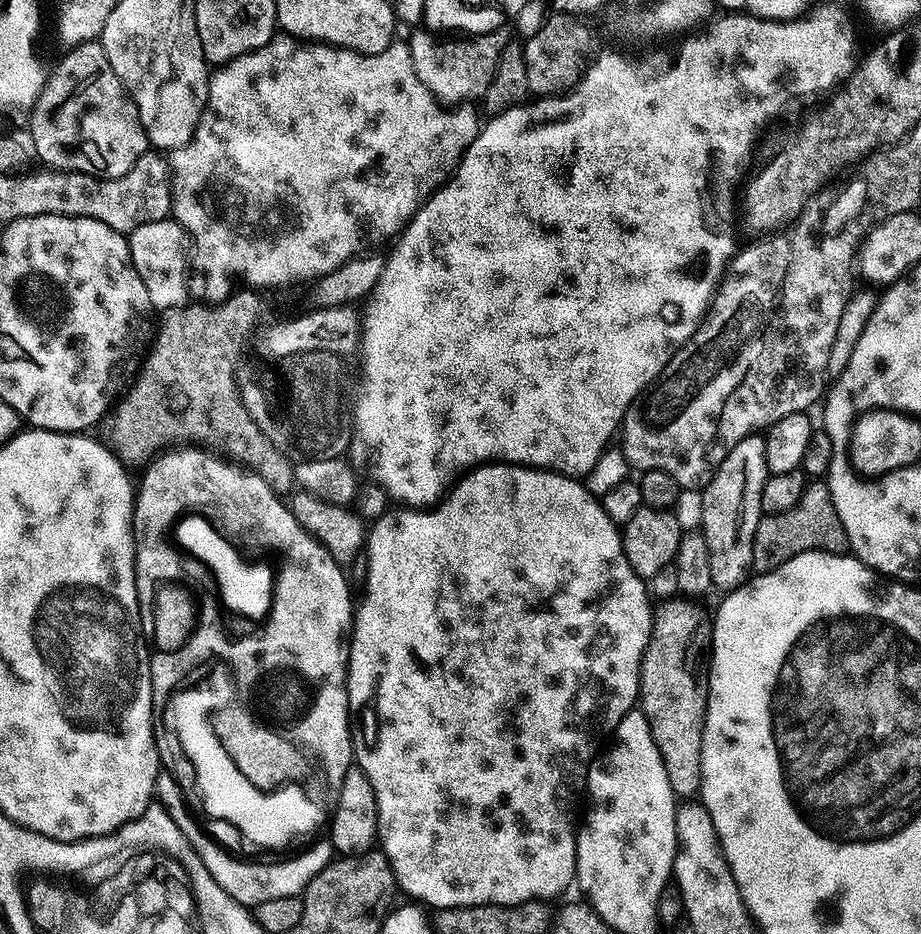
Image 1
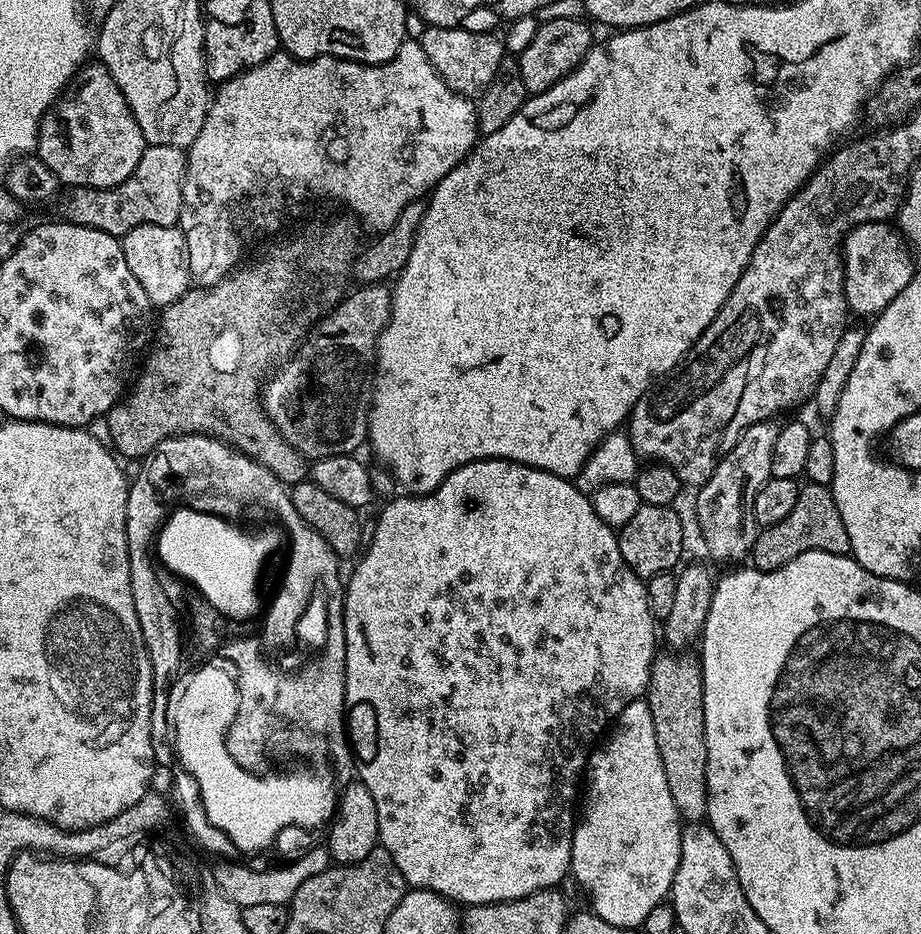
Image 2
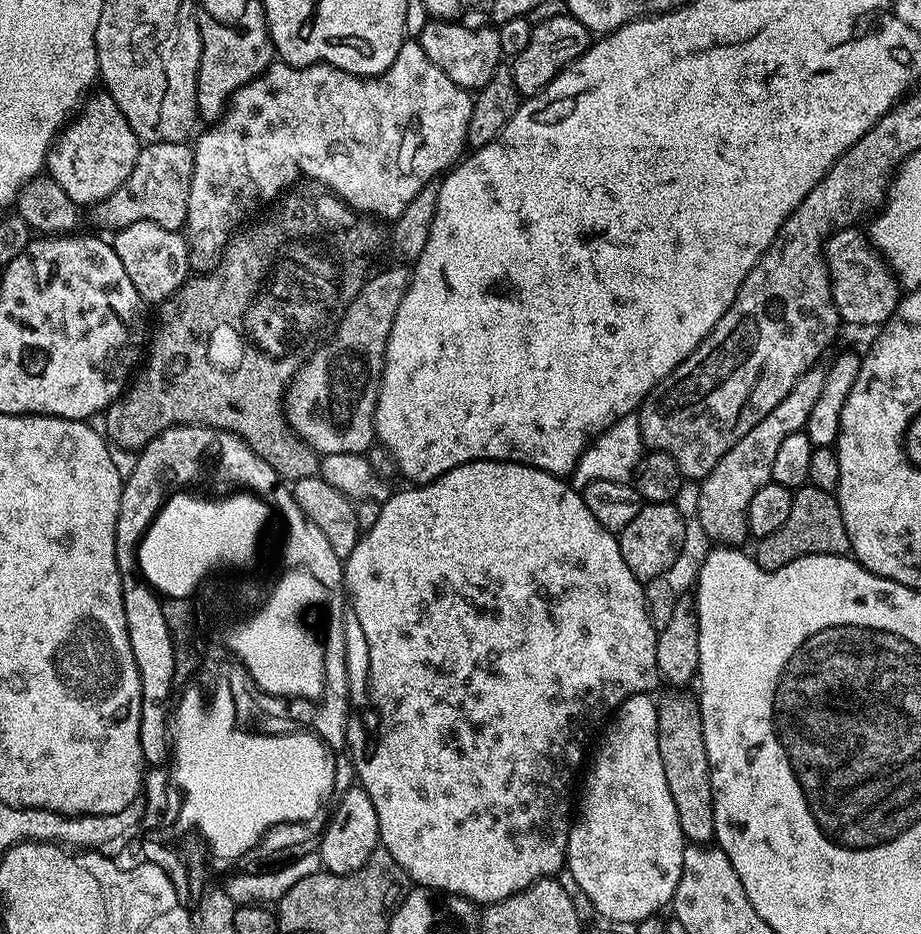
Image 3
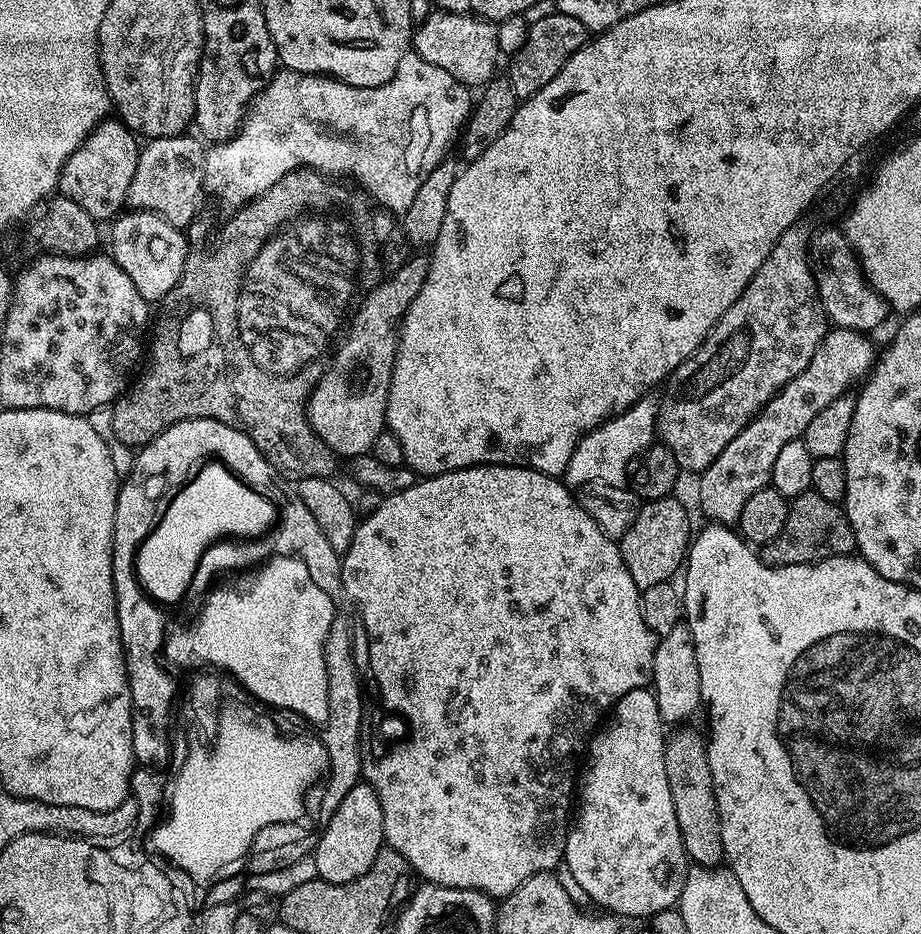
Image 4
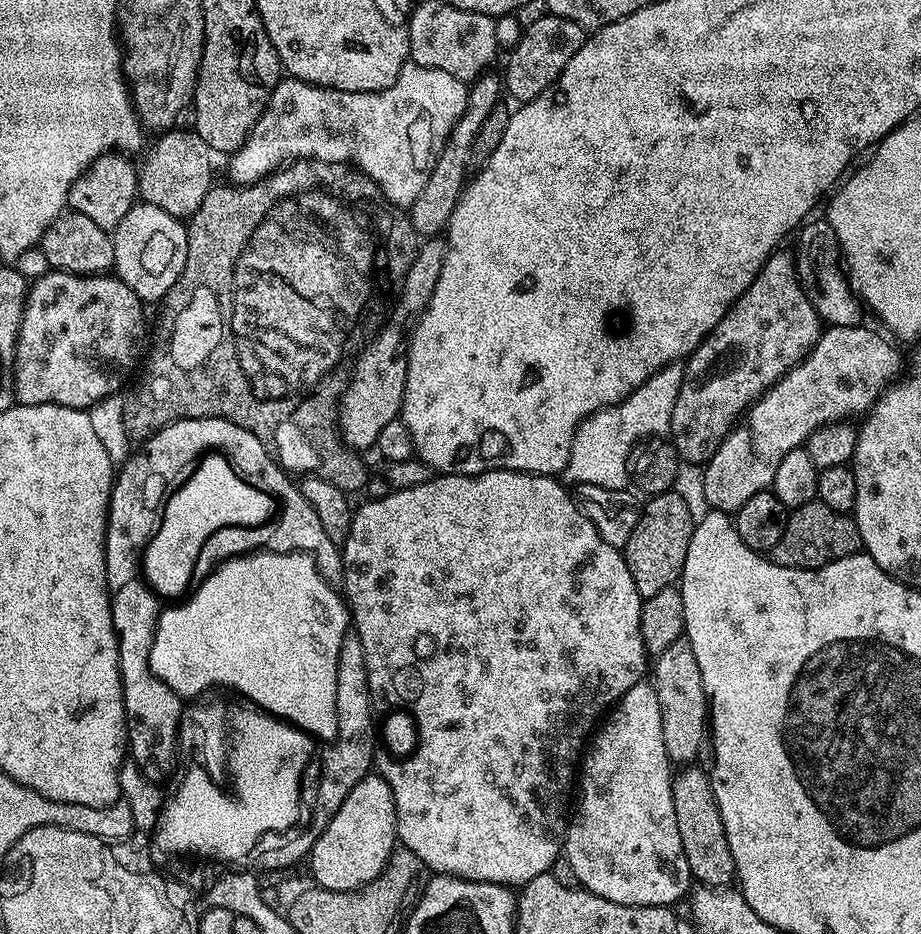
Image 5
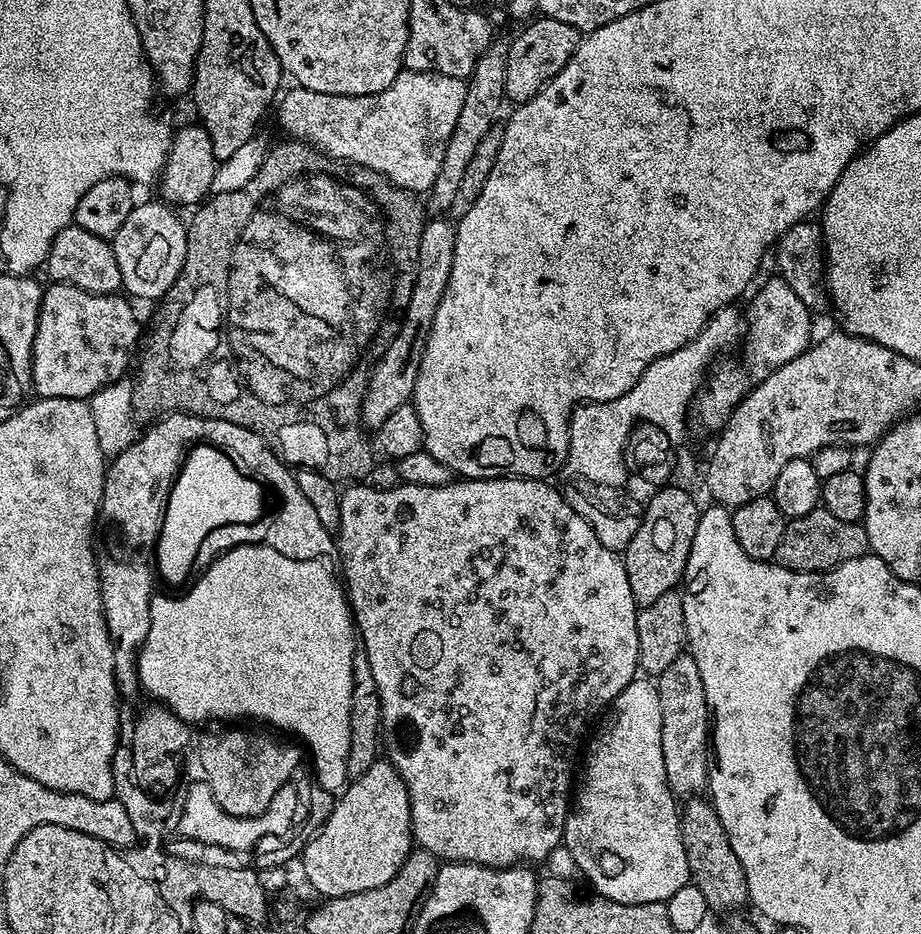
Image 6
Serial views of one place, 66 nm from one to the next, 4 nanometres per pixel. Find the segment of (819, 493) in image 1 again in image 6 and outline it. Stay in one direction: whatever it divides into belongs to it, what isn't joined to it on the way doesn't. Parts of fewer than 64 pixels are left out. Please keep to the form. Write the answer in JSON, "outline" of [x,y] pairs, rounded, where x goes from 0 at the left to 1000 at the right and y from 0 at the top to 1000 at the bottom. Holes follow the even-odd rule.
{"outline":[[[893,542],[879,550],[861,552],[852,560],[849,580],[845,580],[841,603],[863,612],[900,612],[923,597],[944,594],[942,577],[937,560],[914,559]]]}

